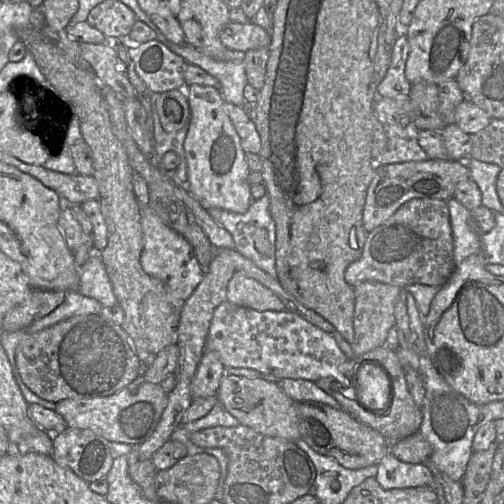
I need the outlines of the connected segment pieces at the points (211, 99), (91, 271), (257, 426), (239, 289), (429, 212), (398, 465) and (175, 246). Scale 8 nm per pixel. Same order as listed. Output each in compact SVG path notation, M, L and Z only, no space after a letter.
M192 84L185 86L190 106L190 124L184 141L184 150L187 159L187 186L189 193L201 204L204 209L220 208L233 213L245 213L251 202L251 184L248 181L250 170L246 155L242 148L240 137L225 111L225 103L219 89L212 86Z
M93 253L79 269L77 291L97 300L103 307L118 304L111 280L98 253Z
M225 375L220 382L216 397L240 425L249 427L260 434L288 441L296 441L301 437L299 403L291 399L275 382Z
M235 271L228 282L226 301L259 312L282 312L286 309L270 289L240 271Z
M413 199L368 233L361 257L346 268L344 278L352 287L363 281L376 281L403 289L413 284L441 287L456 267L453 251L447 202Z
M388 453L378 464L377 482L385 490L429 486L434 478L427 464L411 464Z
M148 206L141 207L141 226L143 231L143 249L140 263L151 277L160 280L167 293L183 304L203 279L204 269L199 265L191 244L183 236L163 223Z

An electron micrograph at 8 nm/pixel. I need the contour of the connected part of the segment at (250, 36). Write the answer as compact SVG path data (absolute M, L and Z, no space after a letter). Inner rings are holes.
M252 20L247 23L228 22L219 37L224 46L242 53L254 49L268 49L271 43L270 31Z

